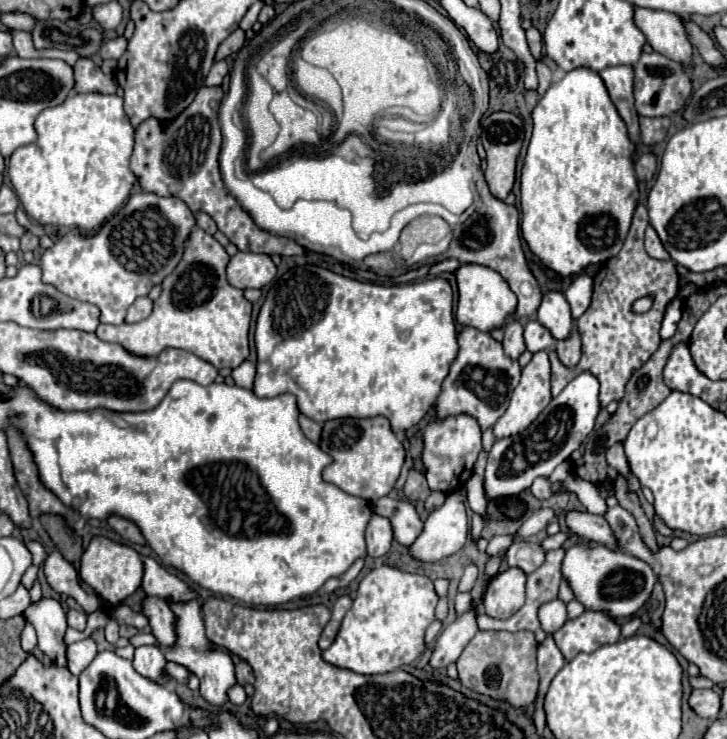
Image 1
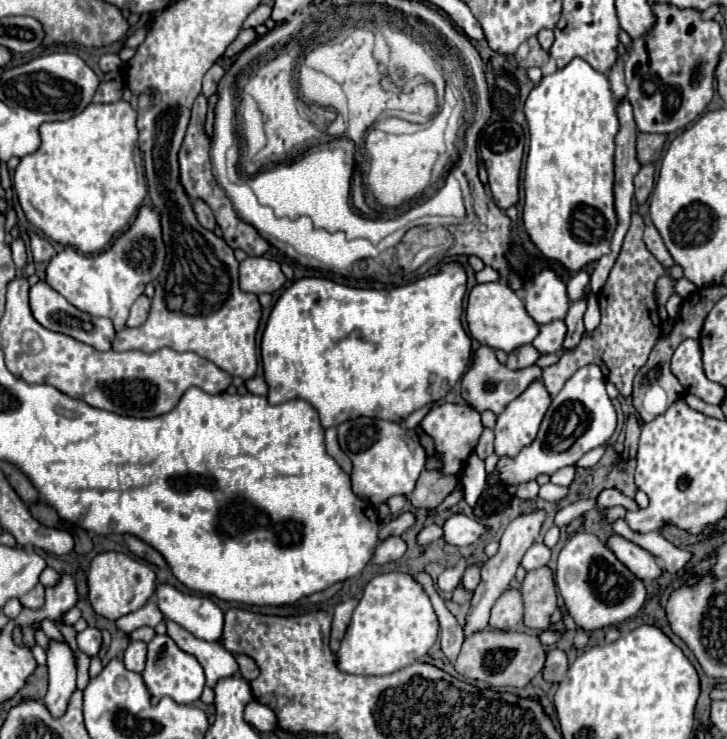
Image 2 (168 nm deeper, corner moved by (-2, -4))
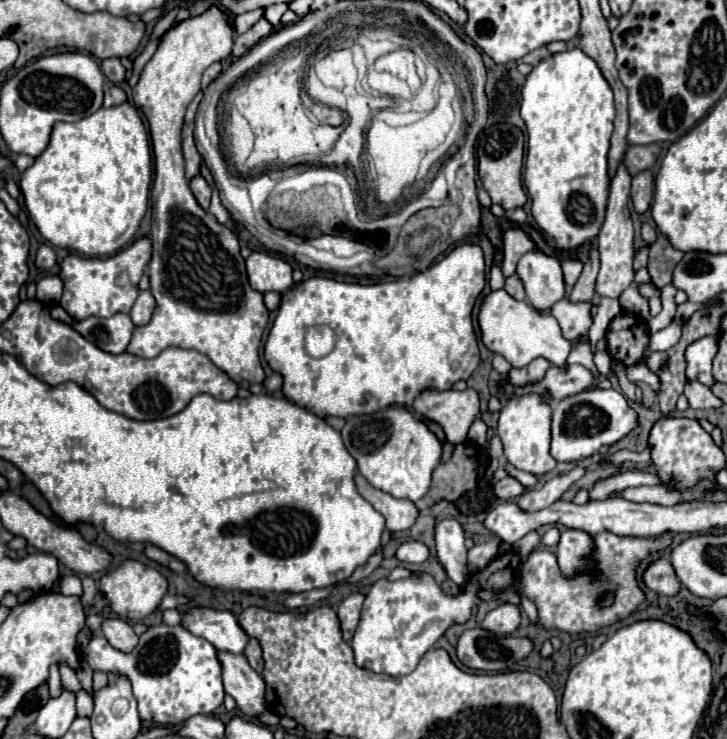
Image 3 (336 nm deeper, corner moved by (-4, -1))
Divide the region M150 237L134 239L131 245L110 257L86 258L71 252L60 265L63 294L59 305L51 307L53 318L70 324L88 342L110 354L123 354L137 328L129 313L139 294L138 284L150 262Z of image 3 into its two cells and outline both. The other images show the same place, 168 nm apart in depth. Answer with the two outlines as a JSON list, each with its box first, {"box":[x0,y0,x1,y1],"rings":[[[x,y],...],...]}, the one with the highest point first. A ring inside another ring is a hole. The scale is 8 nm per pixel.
[{"box":[59,237,152,321],"rings":[[[150,237],[134,239],[131,245],[110,257],[86,258],[71,252],[60,265],[63,294],[59,306],[76,321],[91,316],[108,318],[116,313],[130,313],[139,294],[138,284],[150,262],[152,243]]]},{"box":[51,305,137,354],"rings":[[[53,305],[51,315],[61,322],[70,324],[88,342],[92,342],[100,350],[110,354],[123,354],[123,352],[126,352],[134,329],[137,328],[132,323],[129,313],[116,313],[108,318],[91,316],[87,320],[76,321],[67,314],[64,308]]]}]

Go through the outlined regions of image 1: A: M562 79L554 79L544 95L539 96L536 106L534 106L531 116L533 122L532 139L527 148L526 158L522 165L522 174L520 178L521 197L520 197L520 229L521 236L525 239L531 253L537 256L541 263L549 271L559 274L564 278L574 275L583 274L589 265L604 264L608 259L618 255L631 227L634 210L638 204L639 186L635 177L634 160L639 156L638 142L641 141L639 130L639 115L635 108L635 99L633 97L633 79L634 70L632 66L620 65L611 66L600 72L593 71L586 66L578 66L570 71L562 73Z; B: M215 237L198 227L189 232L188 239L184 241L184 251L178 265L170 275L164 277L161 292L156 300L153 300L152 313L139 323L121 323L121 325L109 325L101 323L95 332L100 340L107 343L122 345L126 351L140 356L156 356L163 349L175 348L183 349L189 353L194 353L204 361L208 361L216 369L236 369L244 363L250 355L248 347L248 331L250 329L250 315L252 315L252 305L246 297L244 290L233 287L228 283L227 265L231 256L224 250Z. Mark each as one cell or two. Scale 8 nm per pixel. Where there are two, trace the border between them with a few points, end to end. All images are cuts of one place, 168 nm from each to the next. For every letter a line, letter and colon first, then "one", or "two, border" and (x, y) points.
A: two, border (599, 72), (609, 99), (634, 146), (634, 158)
B: one

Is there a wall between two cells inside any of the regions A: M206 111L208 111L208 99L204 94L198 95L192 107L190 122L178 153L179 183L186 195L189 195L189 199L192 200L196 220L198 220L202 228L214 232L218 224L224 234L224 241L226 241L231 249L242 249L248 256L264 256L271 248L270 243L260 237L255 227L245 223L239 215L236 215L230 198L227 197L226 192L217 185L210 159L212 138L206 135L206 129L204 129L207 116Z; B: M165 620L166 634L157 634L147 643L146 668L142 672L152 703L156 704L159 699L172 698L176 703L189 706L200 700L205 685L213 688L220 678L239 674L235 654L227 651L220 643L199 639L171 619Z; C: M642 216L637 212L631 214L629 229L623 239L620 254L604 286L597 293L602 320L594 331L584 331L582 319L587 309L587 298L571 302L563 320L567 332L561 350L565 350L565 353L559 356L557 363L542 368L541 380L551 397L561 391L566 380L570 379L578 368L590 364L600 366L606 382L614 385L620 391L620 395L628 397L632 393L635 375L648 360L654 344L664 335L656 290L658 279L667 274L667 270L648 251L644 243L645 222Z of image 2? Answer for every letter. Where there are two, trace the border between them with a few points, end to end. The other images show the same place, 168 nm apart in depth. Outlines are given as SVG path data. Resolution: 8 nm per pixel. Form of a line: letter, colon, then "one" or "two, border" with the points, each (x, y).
A: two, border (192, 201), (200, 199), (211, 211), (216, 224)
B: two, border (166, 633), (182, 650), (191, 654), (197, 660), (203, 670), (205, 684)
C: two, border (584, 331), (575, 347), (565, 352)

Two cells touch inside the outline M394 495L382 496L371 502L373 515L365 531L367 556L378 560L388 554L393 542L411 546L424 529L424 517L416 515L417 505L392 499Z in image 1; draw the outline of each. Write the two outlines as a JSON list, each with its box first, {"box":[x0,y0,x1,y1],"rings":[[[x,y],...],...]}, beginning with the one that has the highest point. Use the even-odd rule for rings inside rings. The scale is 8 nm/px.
[{"box":[371,495,424,546],"rings":[[[394,495],[382,496],[371,502],[373,514],[389,519],[394,533],[394,541],[403,546],[411,546],[419,539],[424,529],[424,517],[416,515],[417,505],[392,499]]]},{"box":[365,514,394,560],"rings":[[[373,514],[365,531],[368,559],[375,557],[374,560],[378,560],[388,554],[393,542],[394,533],[389,519]]]}]

